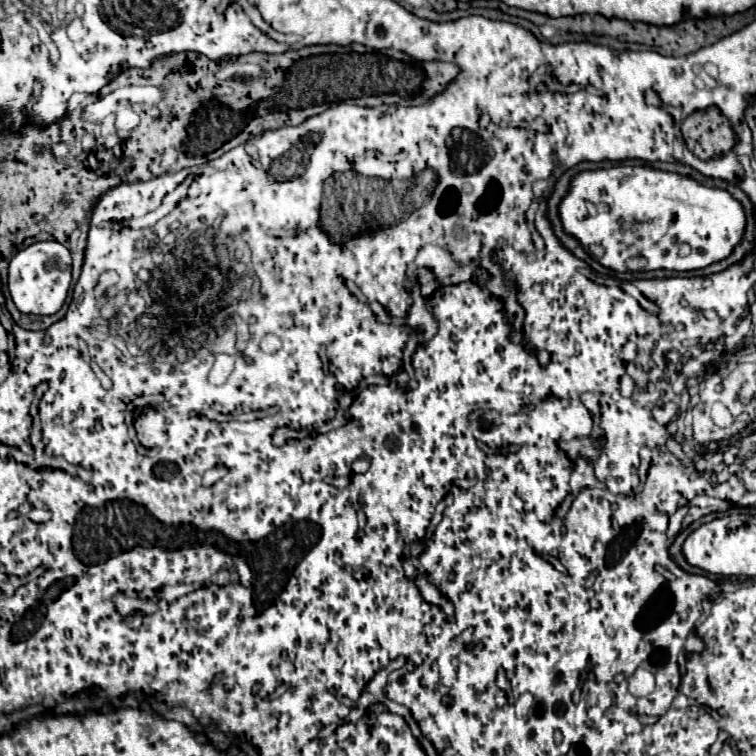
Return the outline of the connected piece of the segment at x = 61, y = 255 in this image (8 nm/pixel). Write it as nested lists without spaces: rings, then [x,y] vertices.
[[[57,240],[35,242],[15,254],[9,266],[9,292],[19,312],[49,316],[57,314],[67,300],[71,286],[71,252]]]

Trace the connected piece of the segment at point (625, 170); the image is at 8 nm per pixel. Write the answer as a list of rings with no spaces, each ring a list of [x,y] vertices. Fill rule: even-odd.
[[[627,164],[599,170],[585,170],[573,176],[569,192],[559,204],[559,218],[563,230],[575,240],[579,240],[583,248],[597,242],[601,244],[601,240],[605,240],[607,234],[623,234],[621,237],[615,237],[614,242],[605,242],[604,250],[607,250],[600,260],[605,268],[617,272],[626,272],[626,260],[640,254],[647,258],[649,270],[667,270],[667,242],[687,242],[687,250],[691,254],[689,260],[699,262],[693,264],[691,268],[693,270],[707,268],[711,266],[707,262],[711,260],[719,262],[719,246],[721,250],[723,246],[725,250],[729,250],[731,240],[743,240],[747,228],[743,204],[737,198],[733,198],[727,190],[709,188],[685,174],[661,172],[649,166],[627,166]],[[587,202],[605,204],[609,206],[609,210],[591,218],[587,214]],[[635,216],[655,216],[655,218],[635,224]]]

